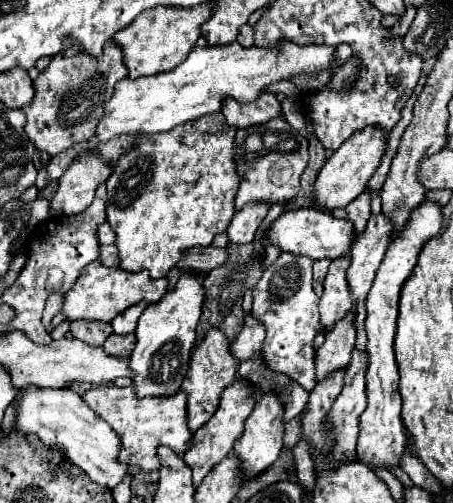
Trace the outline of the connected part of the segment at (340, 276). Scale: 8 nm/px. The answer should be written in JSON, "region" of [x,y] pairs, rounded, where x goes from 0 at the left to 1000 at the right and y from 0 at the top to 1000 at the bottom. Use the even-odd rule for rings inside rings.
{"region":[[[755,509],[733,517],[724,549],[715,557],[715,584],[706,592],[706,632],[720,656],[737,648],[737,640],[755,636],[764,620],[777,612],[781,592],[773,588],[764,537],[773,529],[773,509]]]}

